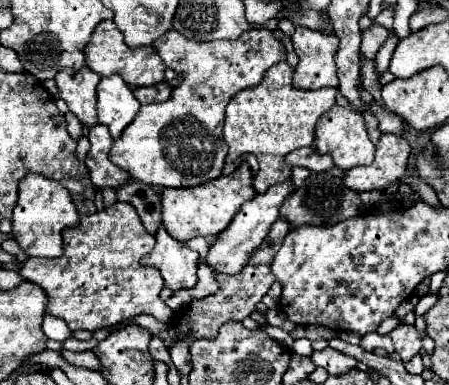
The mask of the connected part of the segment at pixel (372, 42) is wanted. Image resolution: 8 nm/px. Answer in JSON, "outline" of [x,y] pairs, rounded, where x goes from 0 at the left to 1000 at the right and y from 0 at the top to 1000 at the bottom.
{"outline":[[[829,65],[829,70],[811,75],[806,81],[806,122],[802,122],[806,153],[833,153],[842,127],[860,106],[860,96],[864,96],[864,86],[860,86],[860,70],[851,70],[851,65]]]}

